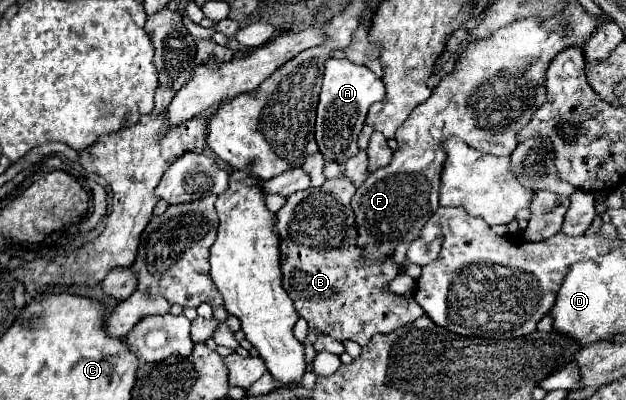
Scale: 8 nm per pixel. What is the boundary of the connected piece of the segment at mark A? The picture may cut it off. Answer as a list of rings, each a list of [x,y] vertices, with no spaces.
[[[329,59],[325,63],[325,75],[323,75],[321,95],[319,95],[319,107],[316,109],[315,124],[315,139],[325,161],[343,163],[345,159],[357,155],[359,151],[357,135],[367,117],[367,109],[375,101],[383,101],[383,99],[385,99],[383,81],[377,79],[375,73],[369,71],[367,67],[355,65],[349,59]]]

